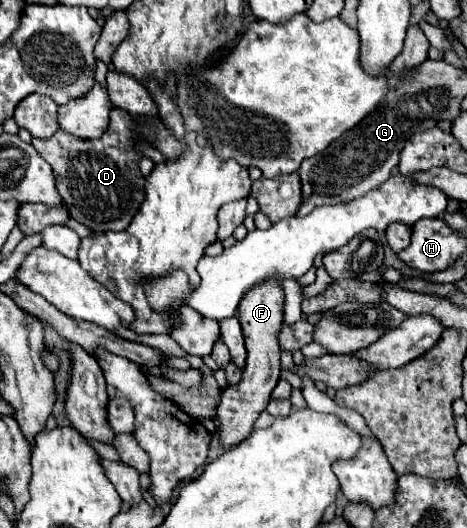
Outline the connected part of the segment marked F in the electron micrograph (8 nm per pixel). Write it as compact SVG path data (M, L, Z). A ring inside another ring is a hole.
M269 280L265 284L259 284L249 292L237 310L239 322L243 326L245 346L247 346L247 362L243 368L243 376L239 384L227 386L223 390L221 402L217 406L217 420L219 420L219 442L223 446L235 446L243 442L251 432L253 424L259 418L259 414L267 408L267 402L271 398L271 392L279 380L279 342L277 332L283 324L283 290L281 284L275 280Z

